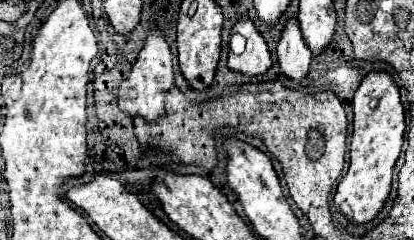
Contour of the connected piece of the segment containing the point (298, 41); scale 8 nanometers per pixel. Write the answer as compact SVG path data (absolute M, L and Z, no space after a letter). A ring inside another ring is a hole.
M297 19L287 21L281 41L277 45L277 61L279 61L281 73L293 79L295 83L301 83L309 73L311 57L313 57L311 51L303 43L303 35Z

